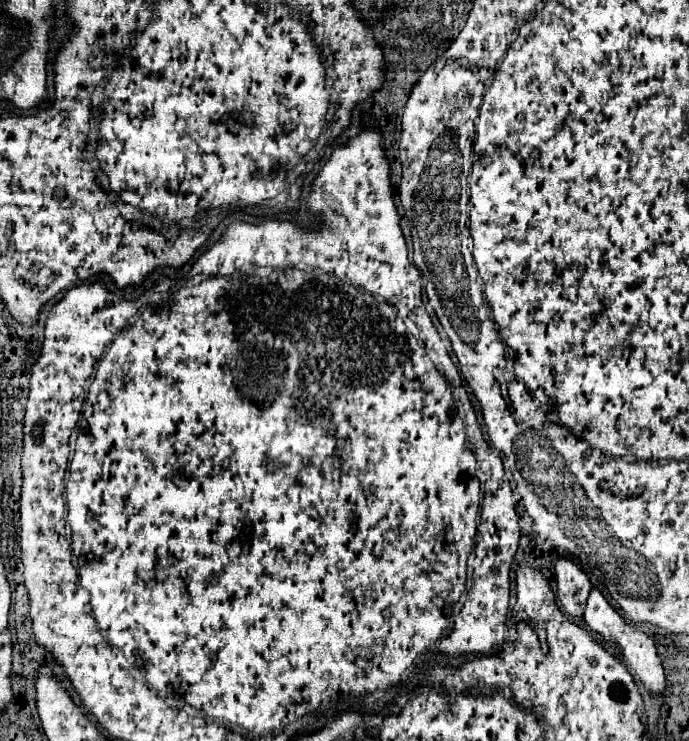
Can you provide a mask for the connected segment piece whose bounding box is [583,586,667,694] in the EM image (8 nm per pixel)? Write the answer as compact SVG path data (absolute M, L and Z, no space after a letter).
M593 586L589 598L587 598L587 604L585 604L585 612L583 612L583 620L587 622L587 626L597 632L599 636L603 636L605 640L615 640L621 656L631 664L631 668L637 672L637 676L641 678L641 682L645 684L645 688L653 694L661 694L667 686L665 682L665 676L663 676L663 666L661 666L661 660L657 656L657 648L655 648L655 642L639 628L627 624L619 612L603 598L601 590L597 586Z

